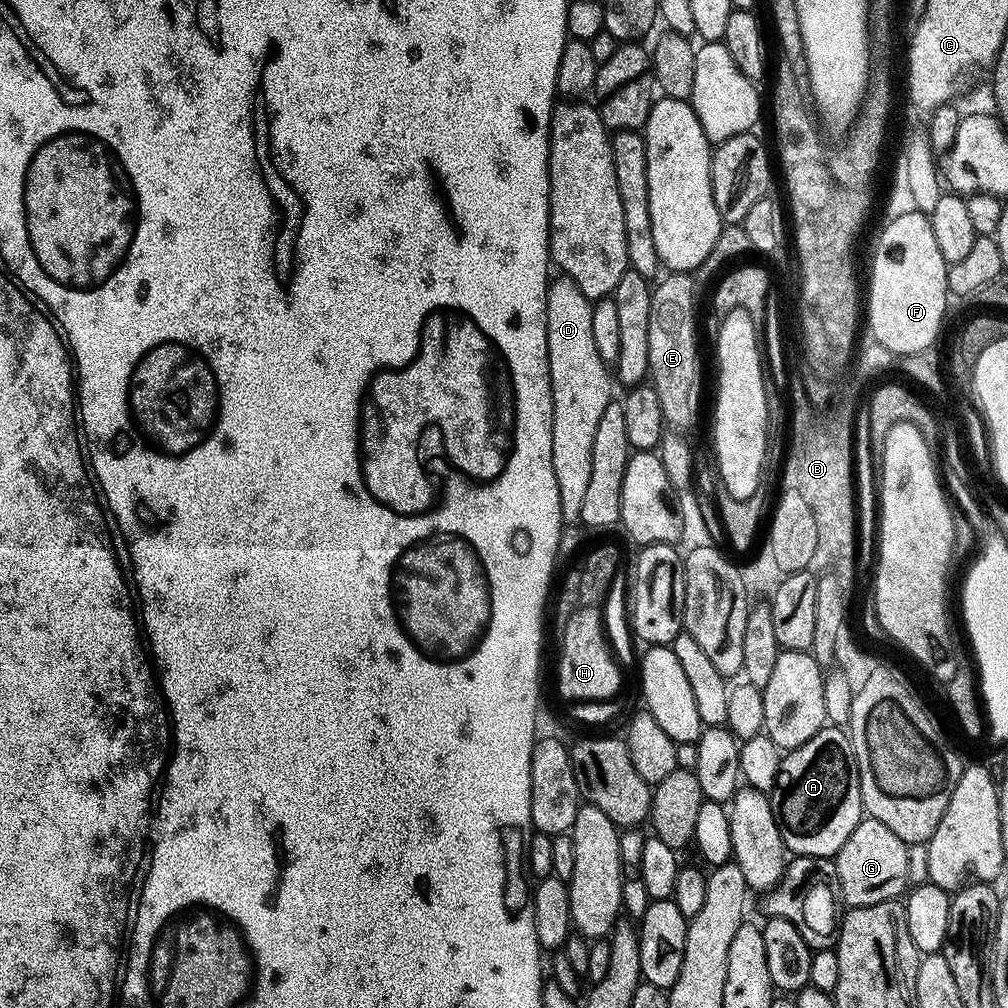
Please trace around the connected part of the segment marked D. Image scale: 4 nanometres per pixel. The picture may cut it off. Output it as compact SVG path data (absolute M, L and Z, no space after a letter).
M563 274L557 277L549 283L546 294L546 346L552 383L552 461L560 487L560 519L576 522L582 514L582 501L590 482L594 434L598 431L602 410L606 410L613 395L613 381L609 367L598 358L594 347L593 301L578 290L570 277Z

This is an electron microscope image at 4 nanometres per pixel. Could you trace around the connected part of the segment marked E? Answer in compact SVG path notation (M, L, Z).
M669 271L664 281L652 289L650 302L650 358L648 376L661 403L663 423L672 430L685 430L696 424L700 416L700 395L704 392L704 376L700 373L700 348L696 345L696 284L687 272Z

